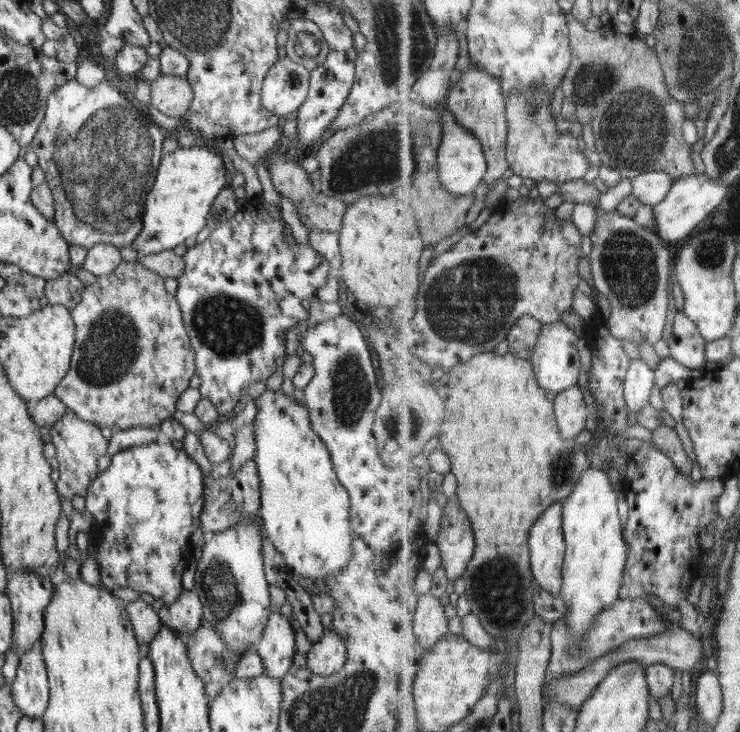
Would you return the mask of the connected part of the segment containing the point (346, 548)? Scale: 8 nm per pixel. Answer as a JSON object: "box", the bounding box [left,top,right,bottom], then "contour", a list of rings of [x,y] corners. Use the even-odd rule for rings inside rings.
{"box":[253,390,352,580],"contour":[[[266,390],[256,398],[258,414],[254,421],[255,453],[253,456],[260,480],[258,518],[262,531],[283,556],[294,576],[324,580],[348,564],[351,557],[352,539],[350,526],[349,497],[335,473],[329,450],[312,430],[308,410],[282,391]]]}

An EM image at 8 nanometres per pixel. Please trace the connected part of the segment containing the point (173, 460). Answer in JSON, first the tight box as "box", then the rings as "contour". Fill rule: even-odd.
{"box":[85,439,204,604],"contour":[[[160,439],[153,443],[143,444],[140,446],[133,446],[126,450],[121,450],[112,456],[110,466],[102,474],[98,475],[90,487],[88,487],[85,495],[85,509],[94,517],[94,527],[91,532],[92,540],[97,542],[97,550],[93,552],[92,558],[99,564],[99,571],[101,574],[104,588],[110,589],[117,586],[130,587],[138,592],[146,592],[151,594],[159,604],[172,604],[180,593],[184,590],[182,580],[182,573],[184,567],[190,562],[186,554],[190,554],[190,535],[196,528],[201,526],[201,512],[204,504],[204,479],[203,470],[197,462],[194,462],[184,449],[176,449],[169,442]]]}

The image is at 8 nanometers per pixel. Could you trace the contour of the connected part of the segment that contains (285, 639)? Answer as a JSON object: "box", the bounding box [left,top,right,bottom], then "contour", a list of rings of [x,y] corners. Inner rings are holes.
{"box":[254,611,296,681],"contour":[[[280,611],[269,614],[262,638],[254,648],[262,657],[264,675],[280,681],[287,673],[296,651],[295,633],[288,618]]]}

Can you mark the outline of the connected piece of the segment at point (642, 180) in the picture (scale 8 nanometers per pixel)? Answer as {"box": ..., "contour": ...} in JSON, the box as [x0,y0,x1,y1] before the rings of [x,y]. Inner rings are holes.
{"box":[633,169,677,205],"contour":[[[662,169],[643,171],[633,178],[635,193],[648,204],[661,205],[668,198],[677,179]]]}

